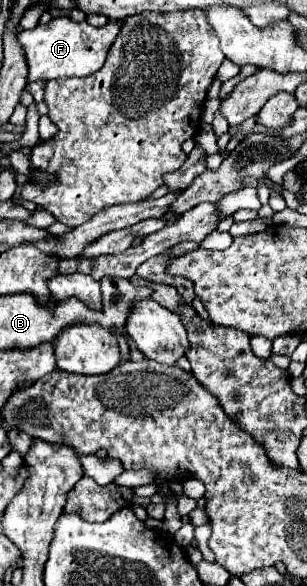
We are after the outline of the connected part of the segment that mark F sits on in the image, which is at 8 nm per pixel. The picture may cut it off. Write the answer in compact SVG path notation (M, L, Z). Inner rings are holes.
M67 16L53 18L49 24L39 24L35 30L23 30L17 34L29 64L29 82L53 80L67 76L95 74L103 64L109 48L113 46L123 20L109 20L105 26L95 28L87 22L73 22ZM57 74L57 76L53 76Z

